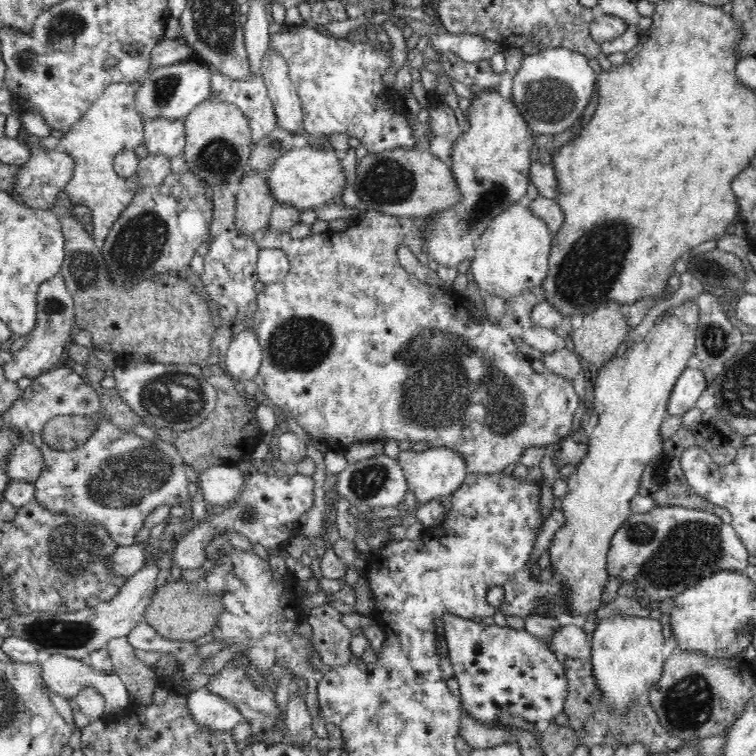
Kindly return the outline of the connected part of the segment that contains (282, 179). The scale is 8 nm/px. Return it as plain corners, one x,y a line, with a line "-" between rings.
326,143
324,146
293,148
276,160
274,168
267,173
268,183
272,187
277,201
290,203
303,212
315,209
320,204
327,205
344,194
346,188
346,172
342,160
338,158
336,149

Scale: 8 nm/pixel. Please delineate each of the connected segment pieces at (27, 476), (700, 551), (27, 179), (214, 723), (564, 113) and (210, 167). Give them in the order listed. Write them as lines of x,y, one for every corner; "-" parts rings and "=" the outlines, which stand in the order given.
22,441
12,452
8,473
12,479
36,483
45,474
46,459
39,446
=
656,506
645,514
633,513
631,518
614,535
608,571
610,576
622,582
635,584
636,590
646,592
646,600
660,602
666,597
676,596
696,584
701,578
719,570
744,571
751,553
732,524
720,520
720,516
704,510
682,508
682,506
=
22,132
18,136
18,138
16,138
16,140
18,140
19,142
25,142
29,144
29,148
32,149
32,158
30,158
30,160
28,160
26,164
24,164
24,166
20,167
20,172
18,172
18,180
14,182
14,190
10,190
9,192
12,193
14,197
22,199
22,201
24,201
24,203
26,203
26,205
28,206
31,206
34,208
42,208
44,210
53,209
55,206
56,195
67,186
68,182
71,181
72,176
74,176
74,171
76,170
76,157
68,153
66,149
64,149
63,151
59,151
57,148
53,150
49,150
46,148
40,148
36,144
30,144
30,142
27,141
27,136
23,136
=
205,685
192,692
188,702
195,720
212,729
230,731
245,719
234,701
210,692
=
548,48
524,59
513,78
512,98
527,119
530,131
550,138
576,127
596,90
596,74
582,53
566,48
=
220,99
201,102
185,117
185,132
187,145
182,155
188,169
199,174
210,186
240,183
242,172
248,170
252,152
250,121
240,107

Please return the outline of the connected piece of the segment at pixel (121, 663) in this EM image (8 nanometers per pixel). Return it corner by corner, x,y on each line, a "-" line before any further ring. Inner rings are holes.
127,636
113,638
105,646
110,653
113,672
124,679
130,694
129,704
150,704
152,694
159,684
154,668
150,668
143,662
135,659
134,647

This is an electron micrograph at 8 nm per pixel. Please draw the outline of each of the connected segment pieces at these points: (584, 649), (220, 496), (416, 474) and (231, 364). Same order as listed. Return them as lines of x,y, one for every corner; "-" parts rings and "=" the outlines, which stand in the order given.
566,625
556,638
548,644
548,648
556,654
564,654
574,660
590,660
592,658
592,636
574,625
=
232,464
207,468
198,482
208,505
227,507
241,493
245,480
238,464
=
448,446
428,448
423,451
399,450
398,463
402,465
410,492
414,493
416,501
428,503
438,497
448,497
460,488
468,474
468,465
464,453
=
246,328
231,340
222,364
232,378
241,382
252,380
260,370
262,352
258,333
253,328

